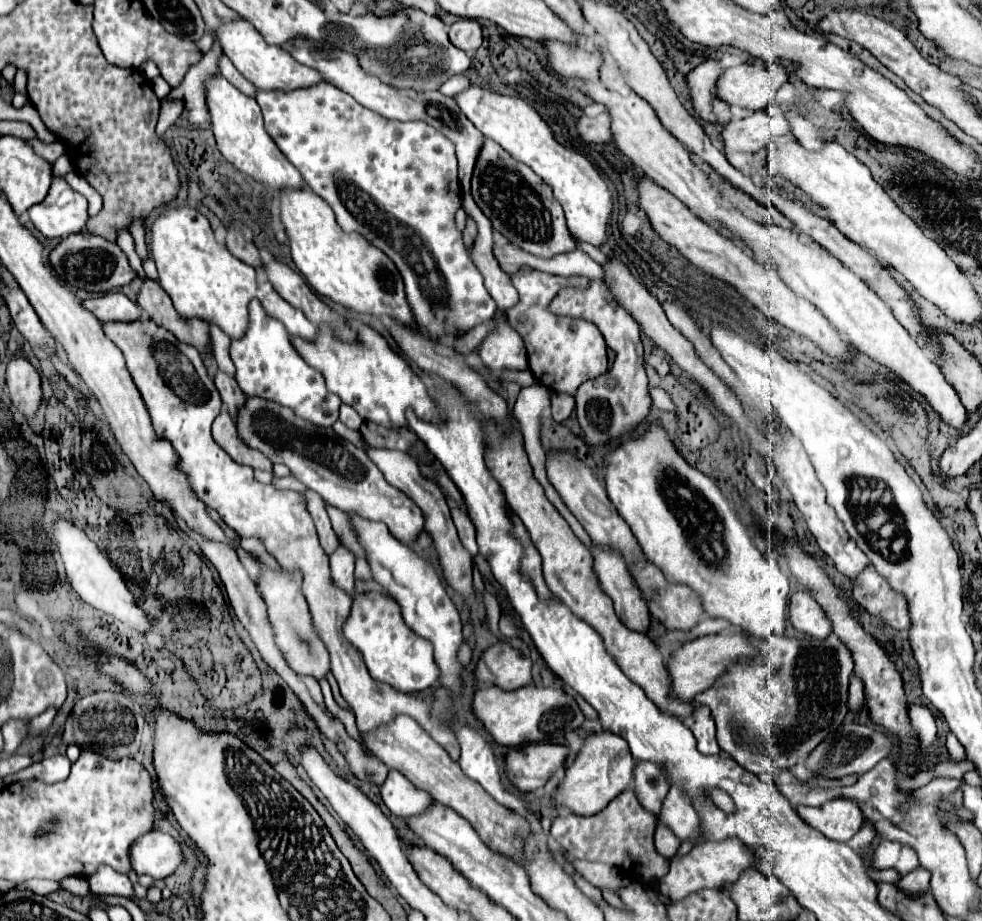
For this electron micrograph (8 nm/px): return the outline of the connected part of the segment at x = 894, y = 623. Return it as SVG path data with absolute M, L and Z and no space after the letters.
M868 566L858 578L852 578L852 596L864 606L874 618L896 630L910 628L910 614L906 606L906 598L902 598L886 578L882 578L874 566Z

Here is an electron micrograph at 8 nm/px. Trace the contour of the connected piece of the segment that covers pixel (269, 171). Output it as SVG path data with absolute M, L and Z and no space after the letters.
M222 76L212 78L208 82L206 96L208 96L208 110L212 116L212 130L216 136L218 150L230 164L234 164L240 172L248 174L256 182L270 186L274 192L280 192L282 188L304 188L304 180L300 172L288 162L288 158L278 150L274 140L266 134L262 112L254 98L236 90Z

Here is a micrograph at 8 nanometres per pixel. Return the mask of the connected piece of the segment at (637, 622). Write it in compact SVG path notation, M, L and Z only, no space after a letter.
M594 546L592 556L594 556L594 570L598 574L602 590L612 598L618 618L630 630L646 634L652 620L648 602L640 586L628 572L620 554L618 552L614 554L610 550L600 550Z

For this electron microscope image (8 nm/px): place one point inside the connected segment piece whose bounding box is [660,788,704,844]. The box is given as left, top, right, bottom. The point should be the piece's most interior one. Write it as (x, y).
(677, 813)

